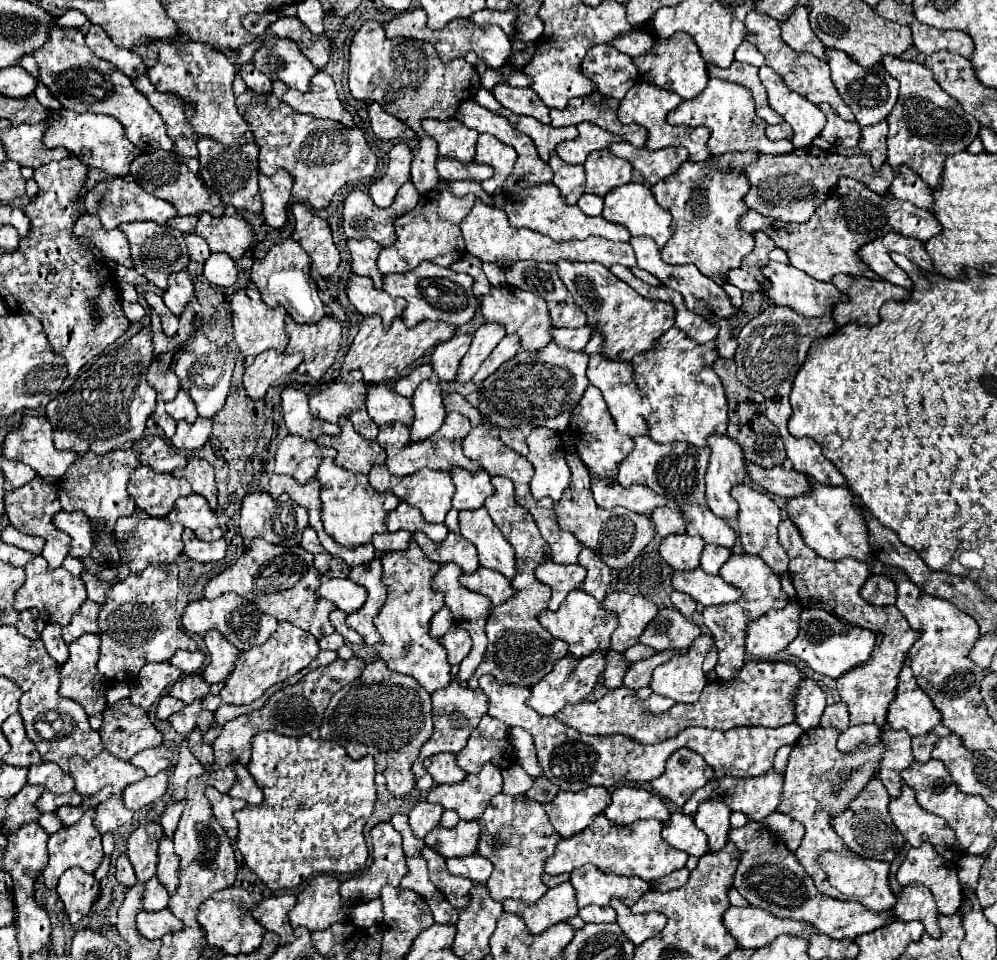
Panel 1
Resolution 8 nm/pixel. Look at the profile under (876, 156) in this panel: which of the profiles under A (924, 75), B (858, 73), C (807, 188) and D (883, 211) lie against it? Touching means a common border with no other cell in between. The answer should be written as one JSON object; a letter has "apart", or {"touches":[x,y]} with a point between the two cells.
{"A":{"touches":[886,141]},"B":{"touches":[873,124]},"C":{"touches":[867,157]},"D":"apart"}

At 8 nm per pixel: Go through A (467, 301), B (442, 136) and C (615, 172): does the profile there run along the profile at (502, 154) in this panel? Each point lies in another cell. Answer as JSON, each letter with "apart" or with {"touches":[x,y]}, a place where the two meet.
{"A":"apart","B":{"touches":[475,146]},"C":"apart"}

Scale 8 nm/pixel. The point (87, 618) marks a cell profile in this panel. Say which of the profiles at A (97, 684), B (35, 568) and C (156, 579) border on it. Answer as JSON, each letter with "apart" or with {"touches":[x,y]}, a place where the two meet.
{"A":{"touches":[82,635]},"B":{"touches":[75,614]},"C":{"touches":[97,620]}}

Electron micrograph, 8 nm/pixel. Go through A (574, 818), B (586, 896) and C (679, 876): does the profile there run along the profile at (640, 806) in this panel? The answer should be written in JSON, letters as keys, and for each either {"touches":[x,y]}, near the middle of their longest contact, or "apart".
{"A":{"touches":[608,803]},"B":"apart","C":"apart"}

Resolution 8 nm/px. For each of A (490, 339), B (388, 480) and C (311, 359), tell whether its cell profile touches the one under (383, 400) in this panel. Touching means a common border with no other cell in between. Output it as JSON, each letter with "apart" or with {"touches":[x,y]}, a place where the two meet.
{"A":"apart","B":"apart","C":"apart"}

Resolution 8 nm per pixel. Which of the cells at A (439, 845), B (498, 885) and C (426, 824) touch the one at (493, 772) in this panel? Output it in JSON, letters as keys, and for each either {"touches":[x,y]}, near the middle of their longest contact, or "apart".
{"A":{"touches":[469,820]},"B":{"touches":[489,804]},"C":{"touches":[435,803]}}

